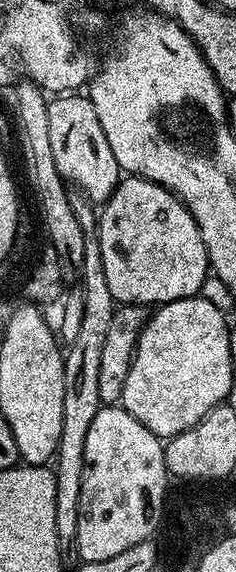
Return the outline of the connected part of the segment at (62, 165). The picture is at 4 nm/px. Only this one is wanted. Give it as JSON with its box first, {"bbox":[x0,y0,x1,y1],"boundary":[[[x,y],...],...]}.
{"bbox":[48,93,121,205],"boundary":[[[63,93],[48,102],[49,109],[49,146],[53,152],[53,165],[57,165],[57,173],[64,184],[76,187],[84,200],[95,205],[106,203],[119,184],[121,172],[117,165],[117,157],[113,157],[113,149],[109,149],[109,141],[105,141],[105,133],[97,121],[97,111],[93,109],[90,98],[83,93]]]}

